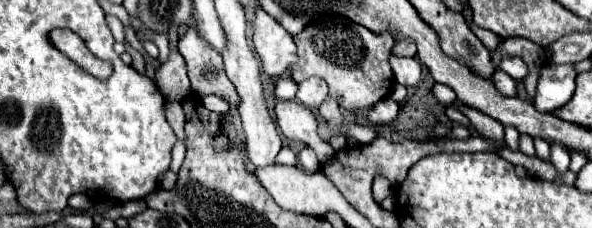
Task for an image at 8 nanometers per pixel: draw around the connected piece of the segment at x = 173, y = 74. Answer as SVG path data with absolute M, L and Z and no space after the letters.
M170 48L168 60L156 72L156 86L166 96L166 100L178 100L180 90L190 86L188 76L186 76L184 58L176 48Z

